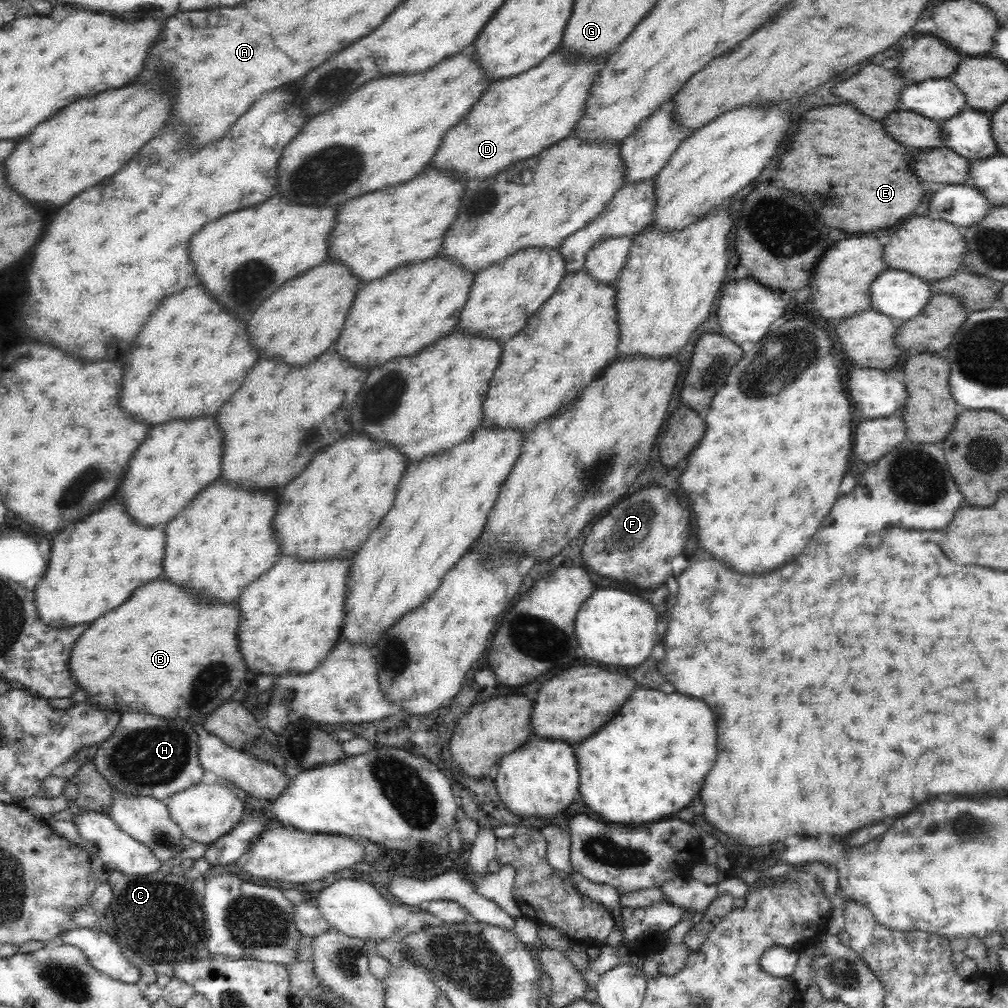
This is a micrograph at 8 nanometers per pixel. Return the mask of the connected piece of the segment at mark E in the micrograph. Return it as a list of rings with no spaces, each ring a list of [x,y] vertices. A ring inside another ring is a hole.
[[[845,102],[842,106],[808,110],[804,118],[800,118],[796,134],[792,134],[784,154],[780,156],[778,178],[788,190],[802,194],[824,224],[844,232],[870,232],[898,224],[902,218],[910,216],[924,194],[918,178],[910,170],[906,148],[886,136],[880,122],[866,118]]]

